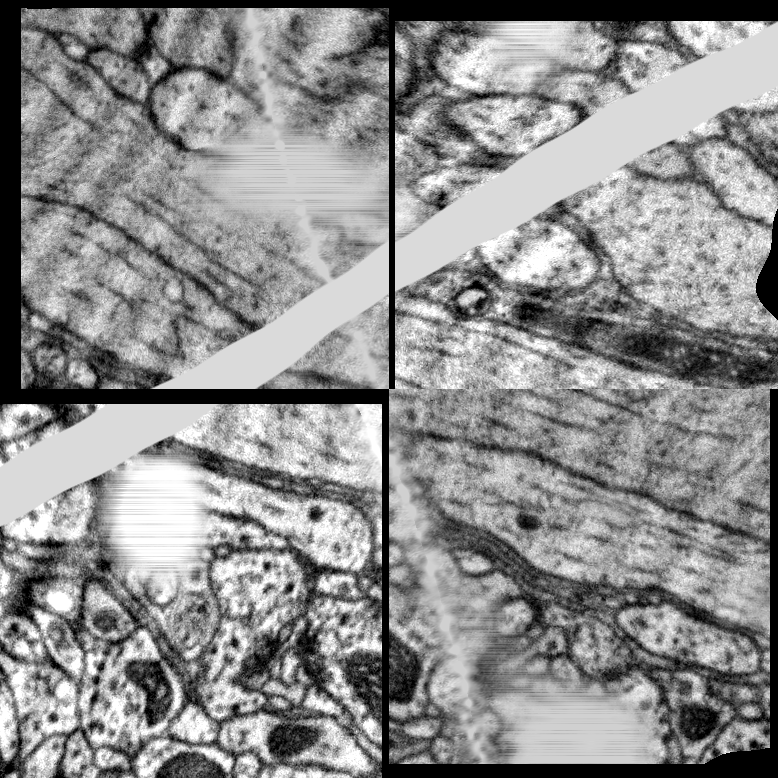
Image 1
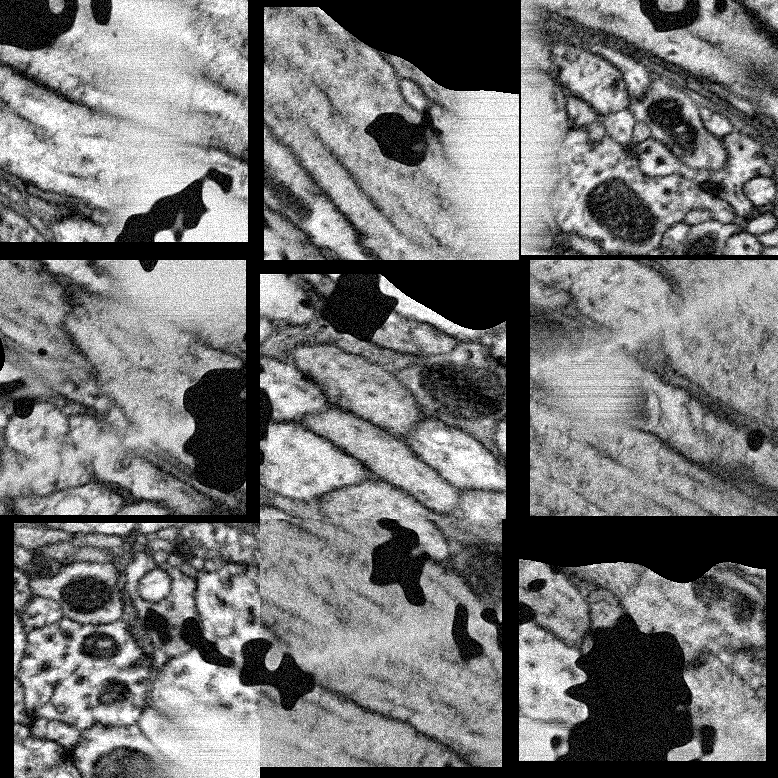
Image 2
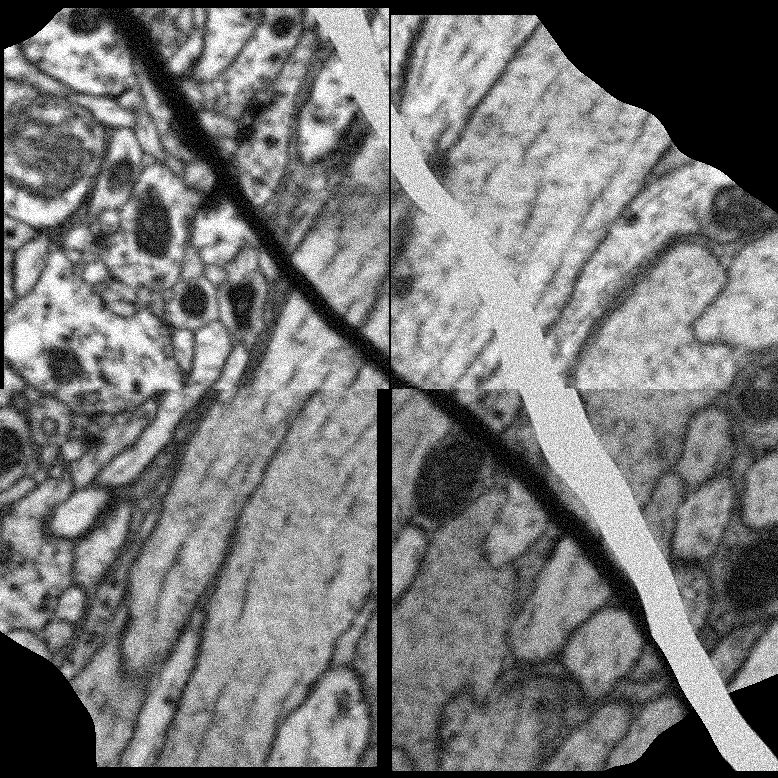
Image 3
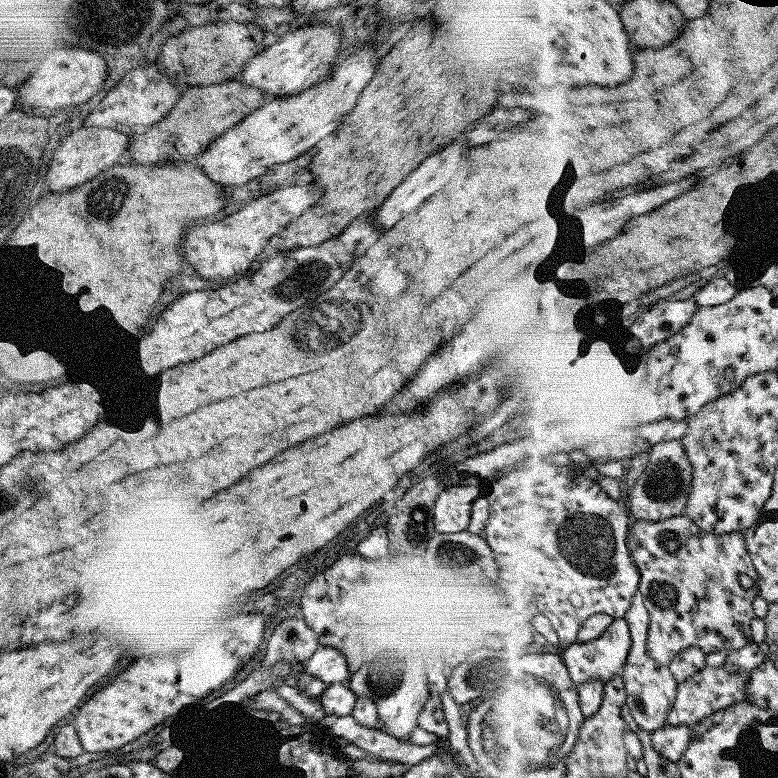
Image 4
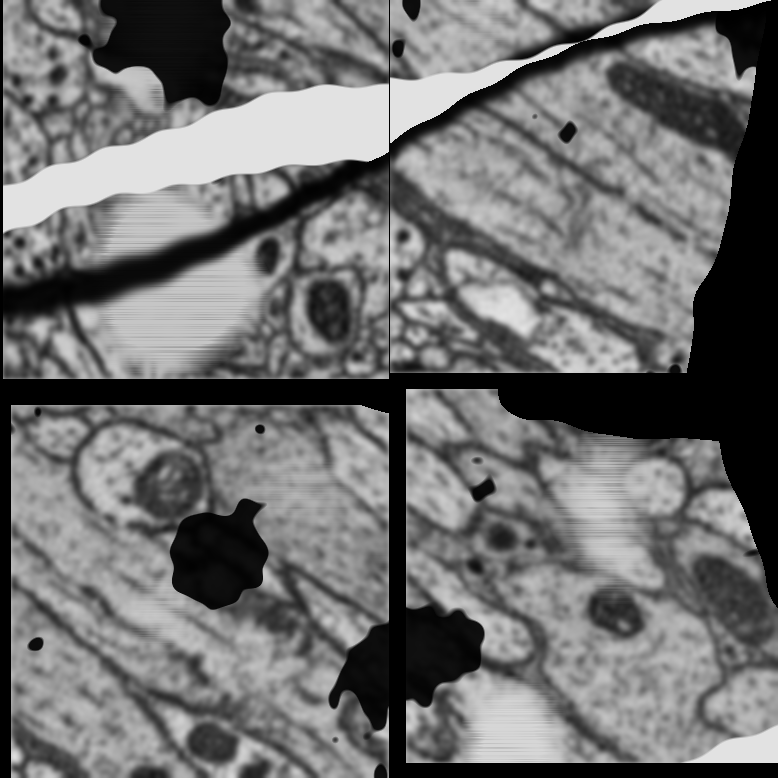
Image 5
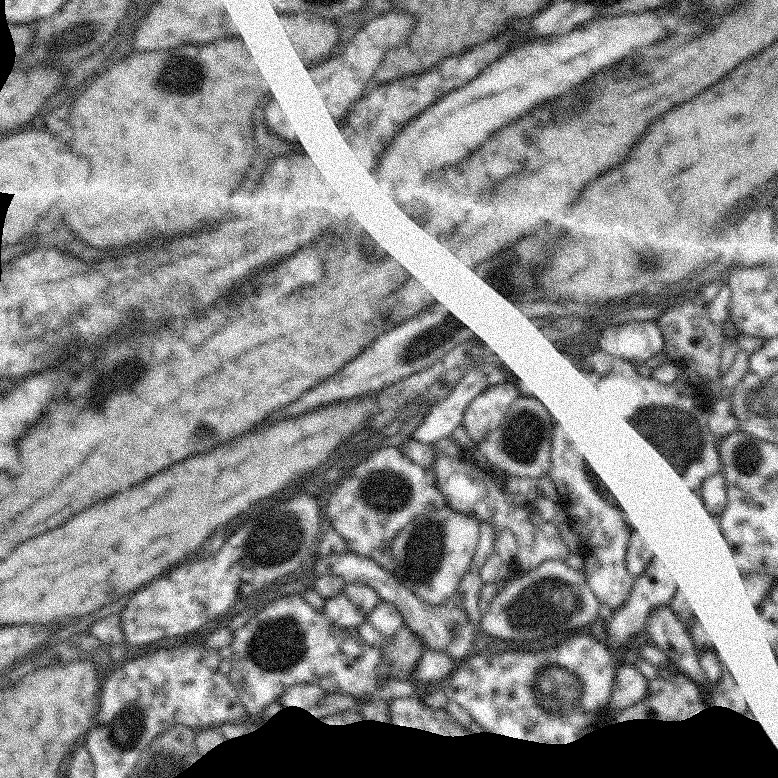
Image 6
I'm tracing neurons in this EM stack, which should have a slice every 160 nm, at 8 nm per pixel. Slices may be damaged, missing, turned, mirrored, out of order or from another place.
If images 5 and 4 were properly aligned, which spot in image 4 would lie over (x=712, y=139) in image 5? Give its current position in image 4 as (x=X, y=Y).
(x=15, y=507)

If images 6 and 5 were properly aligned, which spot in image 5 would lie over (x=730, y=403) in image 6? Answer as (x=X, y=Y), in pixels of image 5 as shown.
(x=90, y=239)

